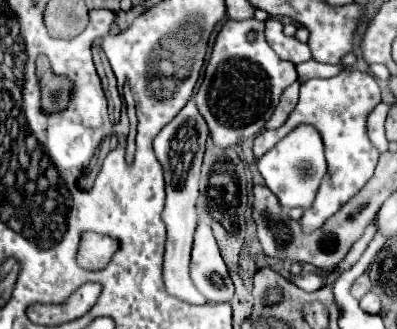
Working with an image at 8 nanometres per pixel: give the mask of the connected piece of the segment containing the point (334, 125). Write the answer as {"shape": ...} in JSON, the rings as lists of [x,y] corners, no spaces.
{"shape":[[[344,68],[338,76],[328,80],[308,80],[300,86],[300,100],[290,114],[290,118],[276,130],[264,130],[254,140],[254,156],[260,158],[264,152],[268,152],[278,140],[282,140],[286,134],[290,134],[300,124],[314,126],[324,142],[326,150],[326,162],[328,172],[320,184],[320,190],[316,194],[316,200],[310,208],[304,210],[304,216],[300,218],[302,232],[314,232],[324,222],[326,216],[332,216],[350,196],[354,196],[366,180],[372,176],[372,170],[378,162],[378,150],[370,144],[366,134],[366,114],[380,102],[380,90],[376,84],[376,78],[364,72]]]}

